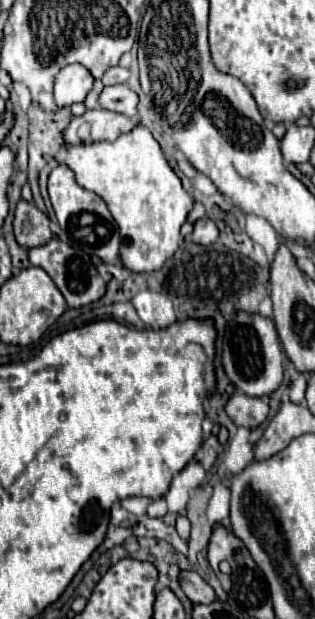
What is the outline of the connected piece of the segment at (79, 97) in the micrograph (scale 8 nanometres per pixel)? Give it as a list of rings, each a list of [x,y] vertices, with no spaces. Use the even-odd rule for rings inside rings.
[[[73,63],[63,67],[55,79],[55,103],[59,107],[83,103],[87,93],[93,89],[93,81],[93,75],[83,65]]]

